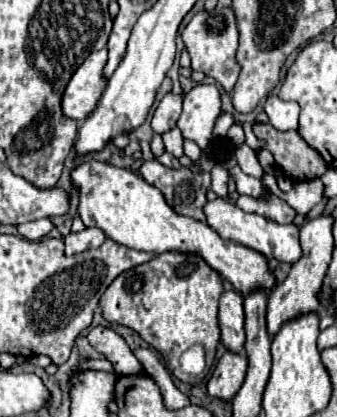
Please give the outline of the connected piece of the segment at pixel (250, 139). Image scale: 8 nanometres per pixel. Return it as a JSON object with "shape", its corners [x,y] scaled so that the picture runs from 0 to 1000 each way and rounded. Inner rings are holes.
{"shape":[[[700,290],[697,295],[703,297],[715,297],[721,302],[724,309],[724,319],[727,319],[727,343],[745,353],[751,360],[772,360],[786,355],[789,345],[783,343],[783,338],[766,333],[751,314],[748,314],[748,295],[742,293],[712,293],[712,290]]]}

